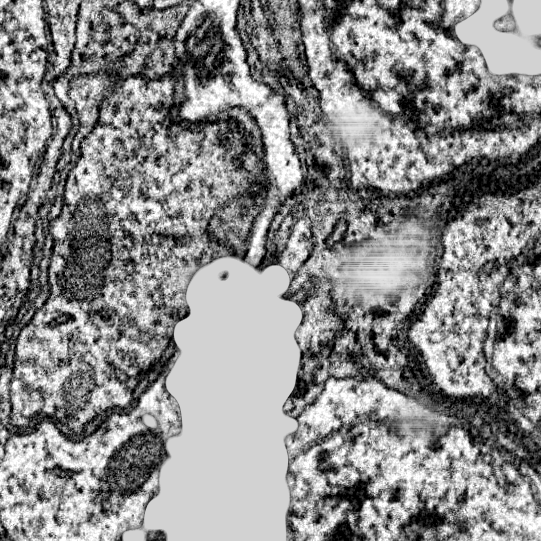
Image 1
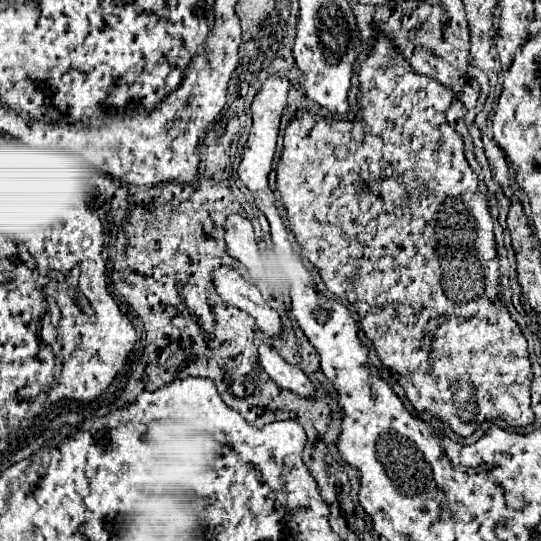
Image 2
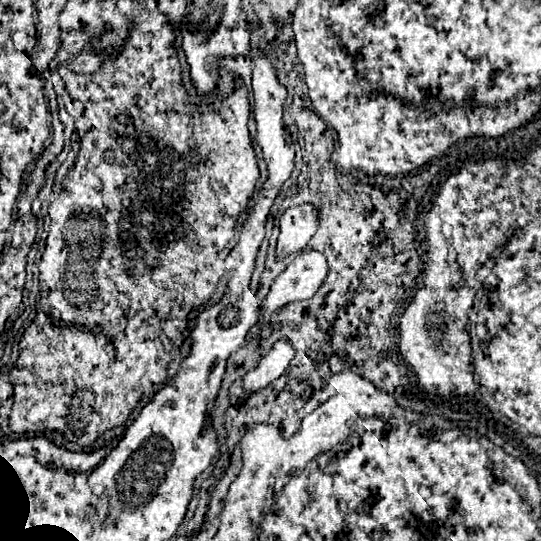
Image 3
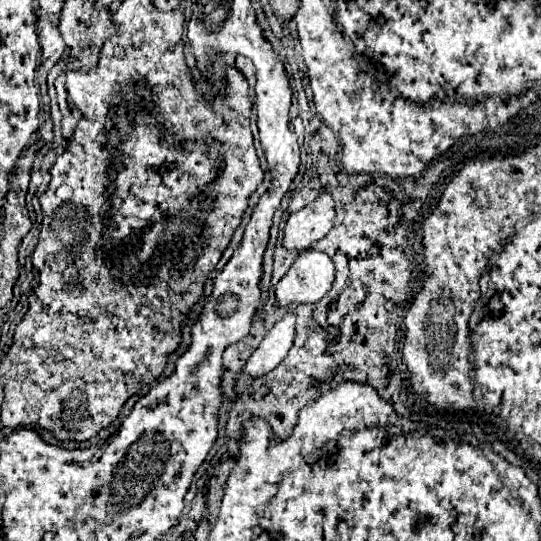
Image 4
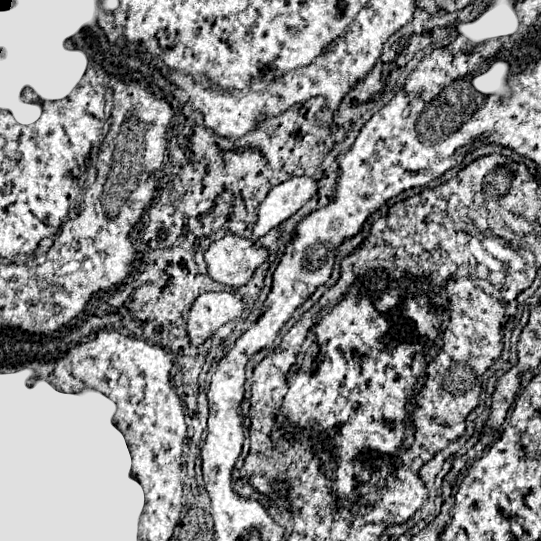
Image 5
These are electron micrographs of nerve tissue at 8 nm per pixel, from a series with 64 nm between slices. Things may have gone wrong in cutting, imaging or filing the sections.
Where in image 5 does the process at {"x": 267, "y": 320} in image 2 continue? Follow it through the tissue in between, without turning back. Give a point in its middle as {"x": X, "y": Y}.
{"x": 231, "y": 261}

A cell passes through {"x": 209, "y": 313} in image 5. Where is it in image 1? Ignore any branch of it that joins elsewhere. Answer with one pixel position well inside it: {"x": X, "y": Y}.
{"x": 298, "y": 249}

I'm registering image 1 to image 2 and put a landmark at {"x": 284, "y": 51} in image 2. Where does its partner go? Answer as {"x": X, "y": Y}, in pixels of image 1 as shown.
{"x": 256, "y": 51}

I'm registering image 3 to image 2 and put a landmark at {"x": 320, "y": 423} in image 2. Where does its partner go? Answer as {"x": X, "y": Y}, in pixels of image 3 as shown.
{"x": 225, "y": 429}

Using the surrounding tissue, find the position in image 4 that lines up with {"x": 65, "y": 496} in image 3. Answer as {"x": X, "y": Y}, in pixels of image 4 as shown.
{"x": 60, "y": 490}

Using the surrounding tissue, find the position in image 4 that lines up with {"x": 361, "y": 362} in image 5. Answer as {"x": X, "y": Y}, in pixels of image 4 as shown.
{"x": 159, "y": 206}

